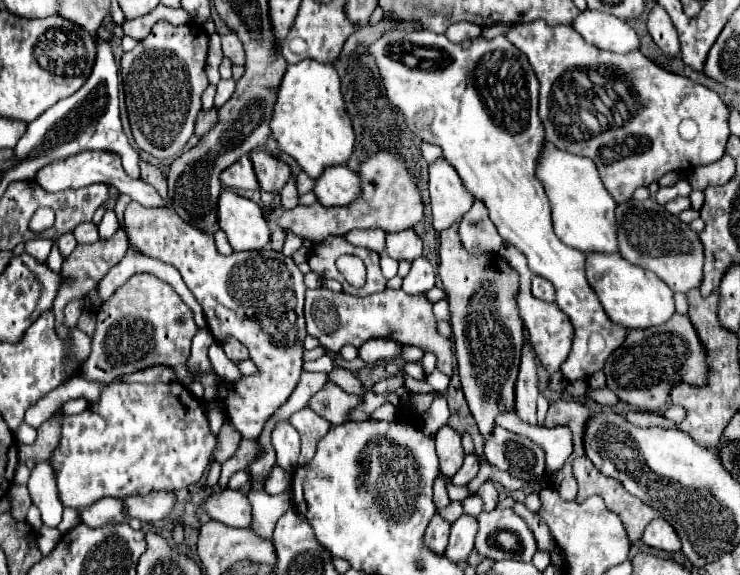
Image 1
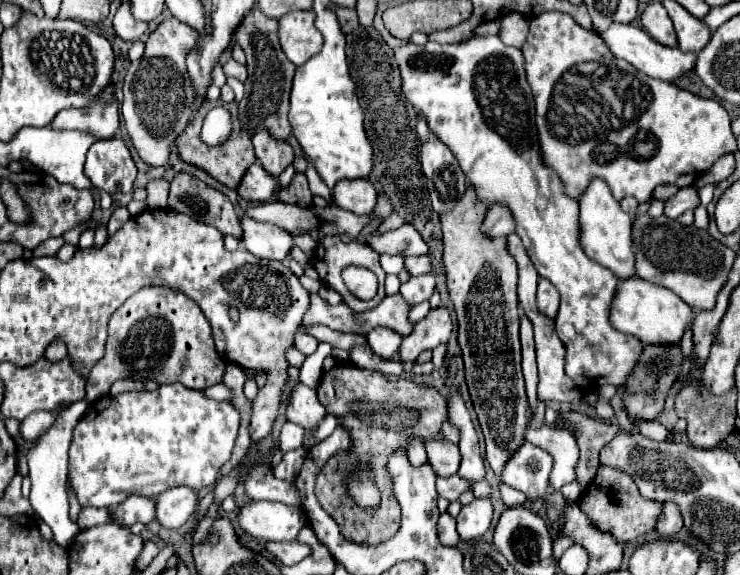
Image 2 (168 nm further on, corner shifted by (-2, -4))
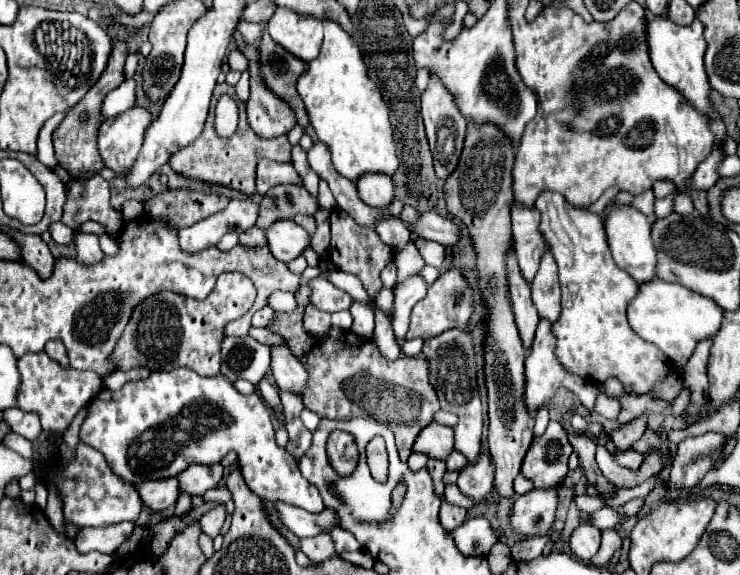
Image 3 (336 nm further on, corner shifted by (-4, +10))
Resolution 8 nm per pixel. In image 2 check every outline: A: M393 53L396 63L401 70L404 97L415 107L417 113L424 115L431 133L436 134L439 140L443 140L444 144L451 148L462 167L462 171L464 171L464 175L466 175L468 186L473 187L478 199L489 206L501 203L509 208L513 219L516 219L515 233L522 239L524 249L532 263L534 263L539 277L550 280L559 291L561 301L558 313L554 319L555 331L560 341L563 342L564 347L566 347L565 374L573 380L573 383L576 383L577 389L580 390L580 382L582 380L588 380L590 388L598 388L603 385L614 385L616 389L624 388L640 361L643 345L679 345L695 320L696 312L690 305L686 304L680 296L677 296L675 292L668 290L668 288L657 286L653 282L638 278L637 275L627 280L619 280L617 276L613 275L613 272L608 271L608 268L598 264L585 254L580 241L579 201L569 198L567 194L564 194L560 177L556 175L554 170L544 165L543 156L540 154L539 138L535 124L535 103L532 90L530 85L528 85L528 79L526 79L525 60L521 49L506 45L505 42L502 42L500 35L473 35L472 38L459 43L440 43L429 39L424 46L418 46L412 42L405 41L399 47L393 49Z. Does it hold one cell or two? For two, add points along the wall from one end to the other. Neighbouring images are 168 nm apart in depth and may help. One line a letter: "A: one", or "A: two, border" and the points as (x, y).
A: two, border (619, 280), (611, 302), (609, 322), (616, 329), (634, 335), (643, 344)

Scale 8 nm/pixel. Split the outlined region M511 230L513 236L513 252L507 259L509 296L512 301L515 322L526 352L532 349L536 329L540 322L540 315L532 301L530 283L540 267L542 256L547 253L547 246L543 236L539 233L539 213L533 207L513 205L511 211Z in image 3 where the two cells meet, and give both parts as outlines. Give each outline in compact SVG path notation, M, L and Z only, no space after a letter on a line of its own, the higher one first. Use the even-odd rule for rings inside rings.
M513 205L511 211L513 251L520 273L528 283L540 267L542 256L547 253L543 236L539 233L539 213L533 207Z
M514 251L508 255L507 267L509 296L515 314L515 322L523 342L523 347L526 352L529 352L532 349L536 329L541 317L532 301L530 283L526 282L520 273Z

